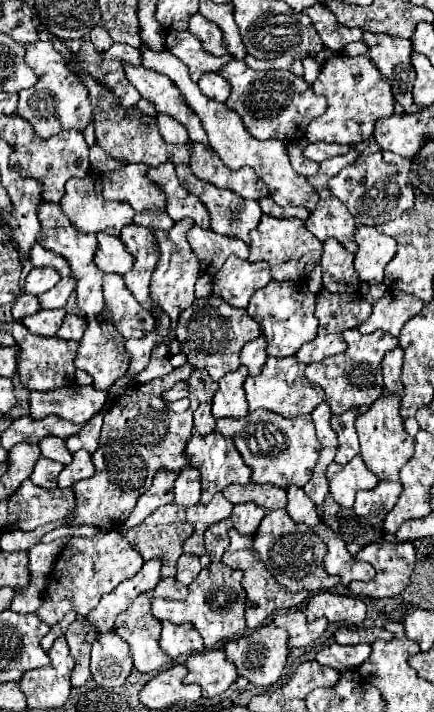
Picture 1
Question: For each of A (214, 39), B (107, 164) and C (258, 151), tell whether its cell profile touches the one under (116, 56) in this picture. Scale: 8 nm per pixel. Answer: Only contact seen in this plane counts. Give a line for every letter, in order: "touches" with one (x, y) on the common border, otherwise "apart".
A: apart
B: apart
C: touches (140, 56)

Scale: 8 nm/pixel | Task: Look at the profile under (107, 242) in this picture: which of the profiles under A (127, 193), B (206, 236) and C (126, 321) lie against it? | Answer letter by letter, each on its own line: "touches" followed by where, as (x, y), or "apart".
A: apart
B: apart
C: touches (114, 273)

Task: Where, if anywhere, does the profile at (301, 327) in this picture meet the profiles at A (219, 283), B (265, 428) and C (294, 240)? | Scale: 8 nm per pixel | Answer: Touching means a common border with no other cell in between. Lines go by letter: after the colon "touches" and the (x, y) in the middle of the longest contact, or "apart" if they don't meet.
A: touches (256, 291)
B: apart
C: touches (288, 280)

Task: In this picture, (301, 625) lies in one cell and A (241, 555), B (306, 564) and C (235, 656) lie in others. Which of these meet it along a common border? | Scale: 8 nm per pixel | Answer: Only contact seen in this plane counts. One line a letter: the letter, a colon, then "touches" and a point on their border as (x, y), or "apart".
A: touches (288, 610)
B: apart
C: touches (283, 629)

